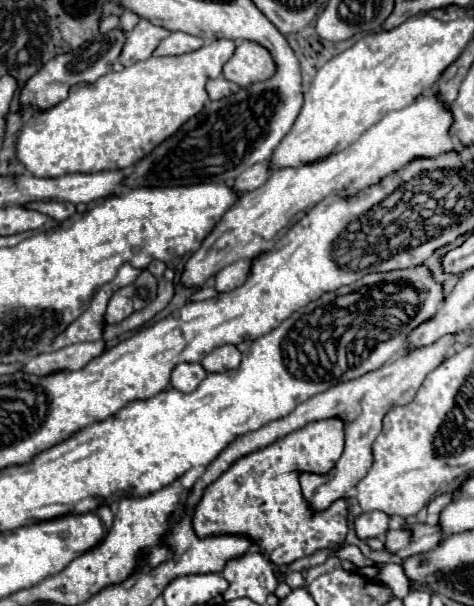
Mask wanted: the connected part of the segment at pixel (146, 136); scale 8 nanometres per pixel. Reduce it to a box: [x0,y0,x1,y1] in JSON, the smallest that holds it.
[17,40,233,178]

